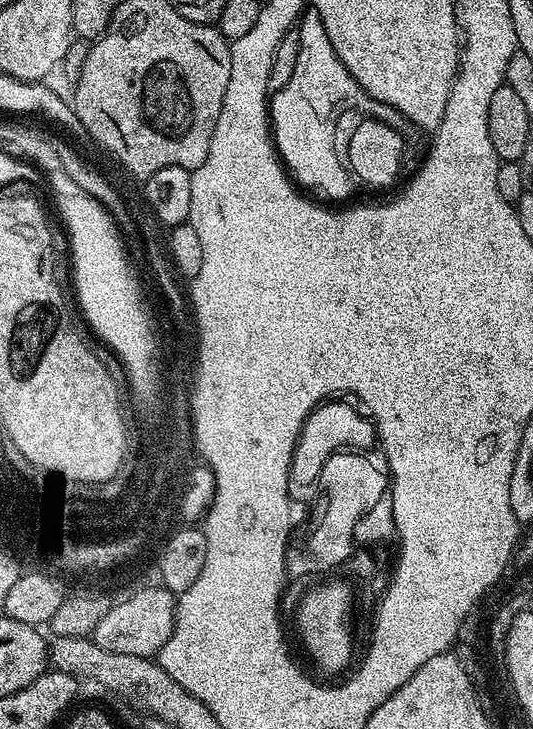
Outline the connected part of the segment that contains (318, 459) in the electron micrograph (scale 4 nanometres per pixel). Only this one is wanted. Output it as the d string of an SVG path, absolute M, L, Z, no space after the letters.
M351 399L341 400L344 401L328 400L311 408L302 422L302 430L294 432L291 451L298 457L297 465L294 466L294 478L298 478L298 482L313 484L318 478L318 472L322 471L332 458L332 448L350 442L351 445L366 450L373 440L375 442L377 435L375 419L370 418L369 413L359 407L352 408Z

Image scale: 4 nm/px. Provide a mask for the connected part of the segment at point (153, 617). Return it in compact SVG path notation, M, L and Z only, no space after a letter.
M156 586L151 591L143 592L135 600L128 602L118 599L102 614L102 622L93 630L91 639L102 650L110 650L114 654L134 654L135 656L155 657L166 646L176 621L177 597L169 593L163 586Z

